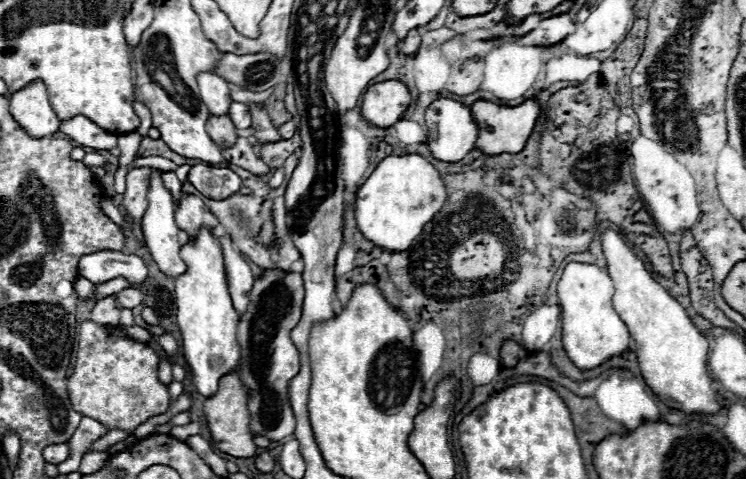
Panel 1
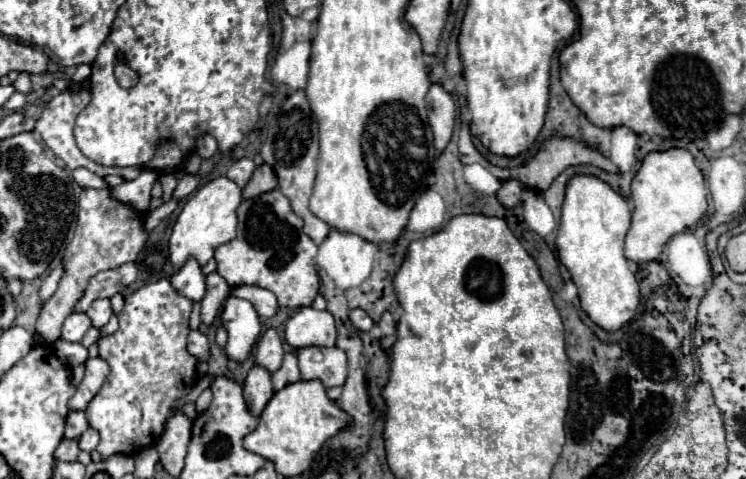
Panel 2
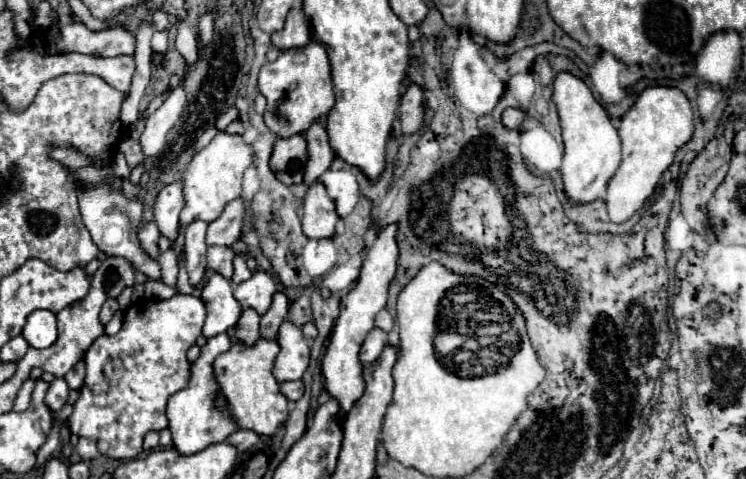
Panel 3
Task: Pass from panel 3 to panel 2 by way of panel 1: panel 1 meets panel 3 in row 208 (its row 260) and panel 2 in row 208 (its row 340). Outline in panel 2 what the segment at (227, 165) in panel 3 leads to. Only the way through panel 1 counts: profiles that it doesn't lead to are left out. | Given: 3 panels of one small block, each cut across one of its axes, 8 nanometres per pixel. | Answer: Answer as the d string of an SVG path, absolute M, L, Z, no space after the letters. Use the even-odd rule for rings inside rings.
M228 178L210 180L206 186L198 188L196 194L190 196L170 236L170 262L174 270L184 266L188 258L196 258L198 264L204 266L214 256L214 250L220 244L226 244L232 238L236 238L236 208L240 206L240 202L242 202L242 190L236 186L236 182Z

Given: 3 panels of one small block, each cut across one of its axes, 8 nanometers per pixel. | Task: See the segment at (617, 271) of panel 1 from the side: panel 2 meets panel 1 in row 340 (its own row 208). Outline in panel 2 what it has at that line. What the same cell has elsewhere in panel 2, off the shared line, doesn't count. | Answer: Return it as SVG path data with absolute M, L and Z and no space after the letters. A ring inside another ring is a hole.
M688 150L652 152L642 160L638 174L632 180L632 226L626 236L624 254L636 264L648 264L656 260L664 244L678 232L696 226L708 210L706 182Z

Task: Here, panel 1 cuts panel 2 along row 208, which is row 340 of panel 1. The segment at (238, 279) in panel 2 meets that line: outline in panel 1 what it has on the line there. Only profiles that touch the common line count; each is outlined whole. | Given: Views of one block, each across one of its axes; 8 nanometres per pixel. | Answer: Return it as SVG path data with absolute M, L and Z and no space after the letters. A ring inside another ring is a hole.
M268 270L254 282L250 304L238 324L240 342L240 380L248 394L250 432L252 436L266 436L272 442L284 440L294 434L294 414L288 400L288 382L298 374L300 360L294 342L290 340L292 328L302 316L304 286L302 274L286 270Z

